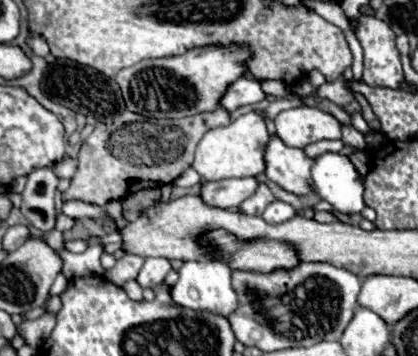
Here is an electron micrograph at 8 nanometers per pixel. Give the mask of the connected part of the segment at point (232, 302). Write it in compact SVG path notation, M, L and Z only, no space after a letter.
M199 260L183 262L179 270L179 280L171 288L171 298L181 308L211 312L219 316L229 316L239 306L237 292L231 286L231 270L227 266L209 266L209 262L199 262Z

